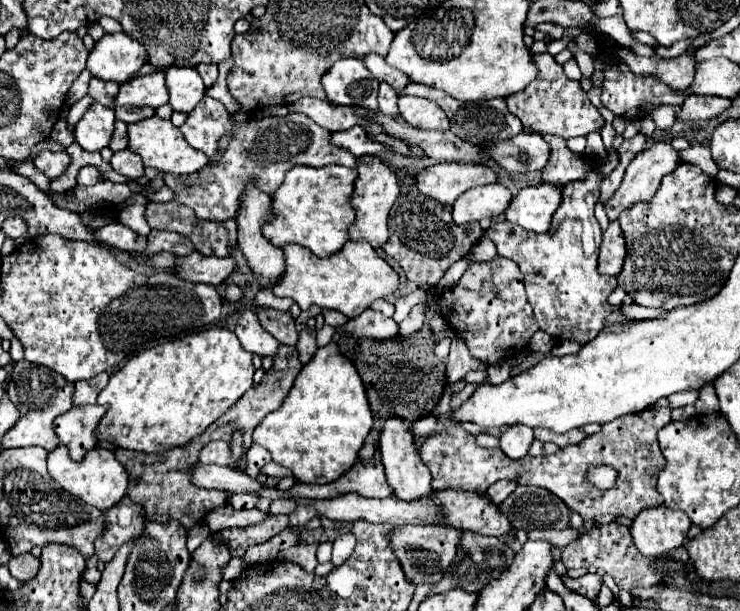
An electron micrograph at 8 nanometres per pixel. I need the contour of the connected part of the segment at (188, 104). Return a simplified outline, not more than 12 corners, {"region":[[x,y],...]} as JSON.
{"region":[[169,68],[169,104],[191,112],[205,96],[195,68]]}

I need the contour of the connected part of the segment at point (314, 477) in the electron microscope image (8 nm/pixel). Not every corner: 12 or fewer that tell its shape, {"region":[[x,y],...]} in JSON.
{"region":[[335,342],[299,372],[253,442],[329,484],[373,425]]}

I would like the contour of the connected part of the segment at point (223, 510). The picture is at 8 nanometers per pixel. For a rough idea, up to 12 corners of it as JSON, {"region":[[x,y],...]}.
{"region":[[229,504],[205,516],[211,532],[261,524],[269,512],[233,510]]}

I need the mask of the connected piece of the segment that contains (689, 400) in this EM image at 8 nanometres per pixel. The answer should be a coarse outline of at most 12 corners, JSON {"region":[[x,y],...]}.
{"region":[[679,392],[667,398],[671,408],[697,400],[697,392]]}

